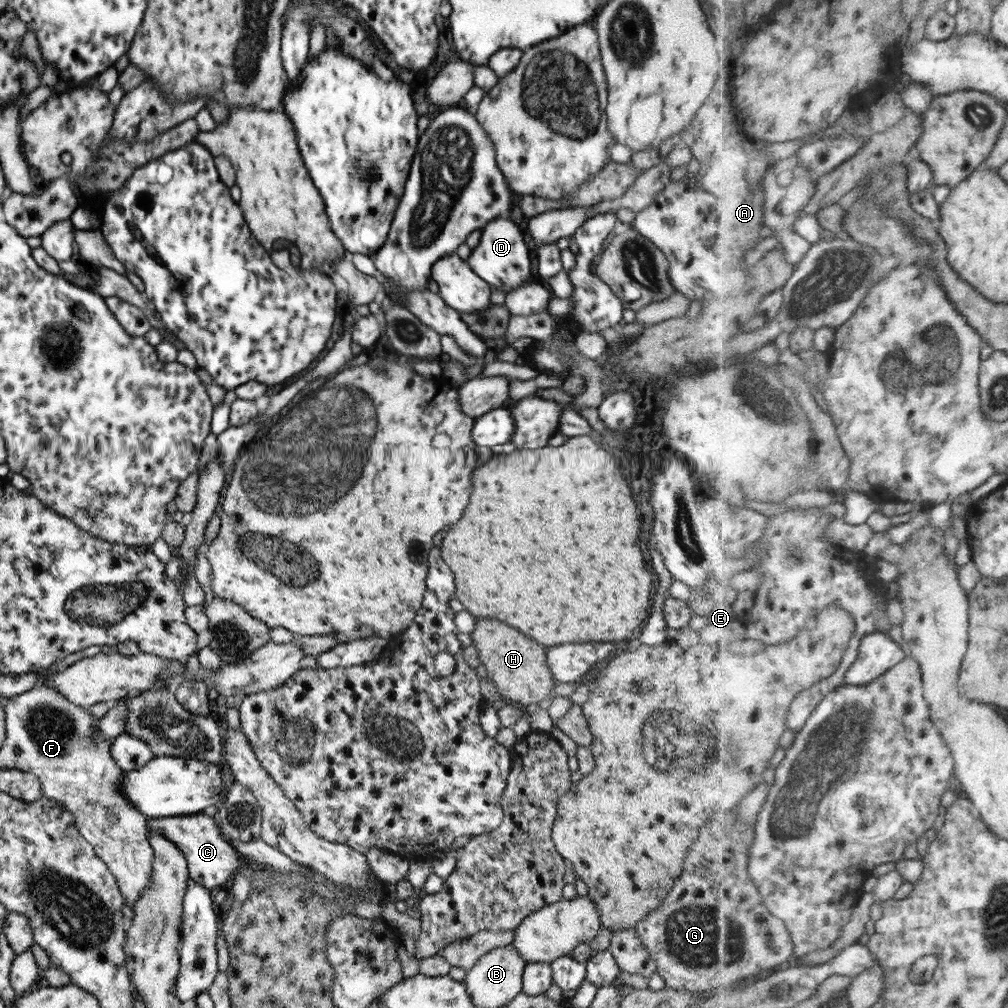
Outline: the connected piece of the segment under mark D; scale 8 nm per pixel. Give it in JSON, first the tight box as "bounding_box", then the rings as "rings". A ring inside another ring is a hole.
{"bounding_box":[467,216,537,292],"rings":[[[513,216],[489,221],[480,230],[479,243],[467,257],[469,268],[492,289],[509,292],[523,283],[537,281],[534,270],[534,256],[519,220]]]}

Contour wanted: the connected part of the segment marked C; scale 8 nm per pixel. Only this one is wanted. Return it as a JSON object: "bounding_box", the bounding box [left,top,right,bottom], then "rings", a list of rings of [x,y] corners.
{"bounding_box":[146,812,252,890],"rings":[[[201,812],[183,816],[152,818],[147,819],[146,822],[147,835],[149,832],[153,832],[153,834],[157,832],[177,846],[185,858],[188,878],[203,888],[208,890],[221,888],[229,876],[233,875],[235,868],[251,867],[252,861],[239,858],[234,850],[235,846],[232,846],[221,836],[221,830],[217,828],[215,817]]]}

